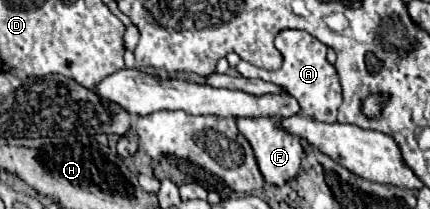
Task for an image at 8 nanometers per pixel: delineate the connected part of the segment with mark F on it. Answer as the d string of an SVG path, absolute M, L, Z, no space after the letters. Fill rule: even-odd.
M241 118L241 120L237 120L237 126L239 126L239 132L249 140L257 166L259 166L259 172L267 184L283 186L285 182L293 180L299 174L305 150L297 138L293 138L285 130L277 128L277 124L269 118Z

